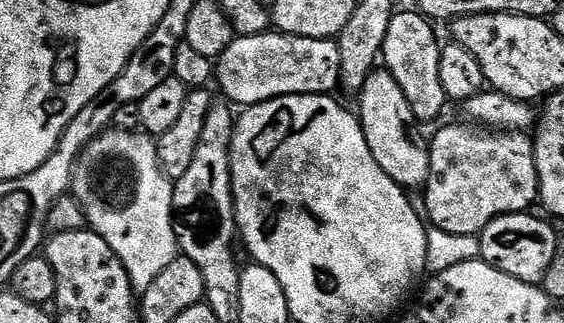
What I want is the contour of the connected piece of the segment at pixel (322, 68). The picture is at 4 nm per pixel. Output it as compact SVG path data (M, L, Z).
M265 33L262 35L241 35L233 38L232 44L224 50L220 58L214 63L214 83L224 90L222 93L225 100L231 101L233 104L244 103L243 105L255 105L257 103L265 103L271 99L277 99L283 95L327 95L335 92L340 80L340 48L331 39L311 39L310 37L298 37L297 35L285 35L283 33Z

